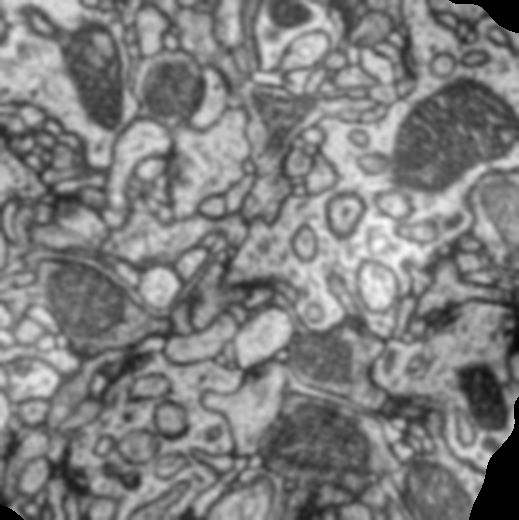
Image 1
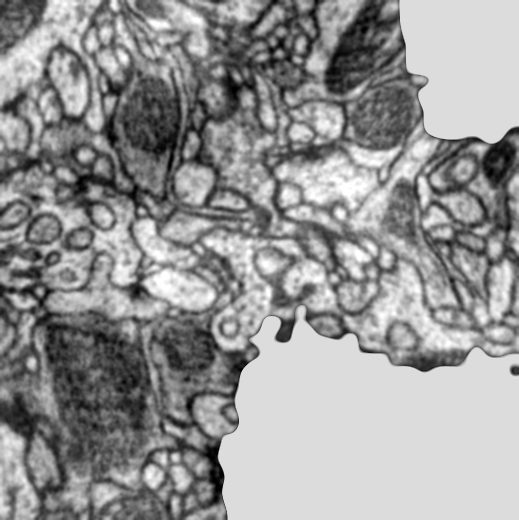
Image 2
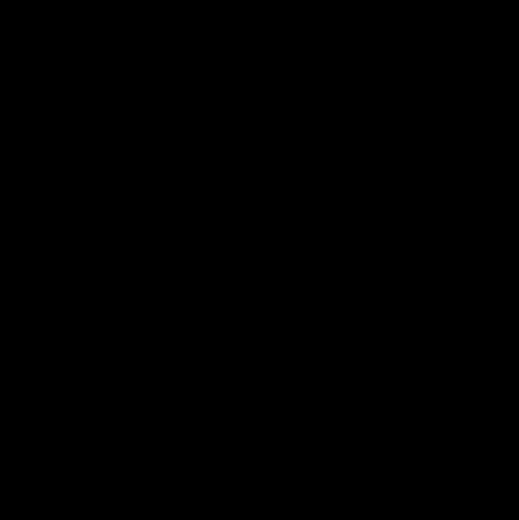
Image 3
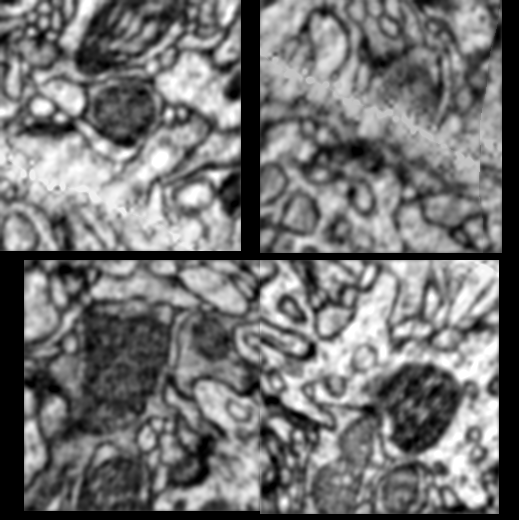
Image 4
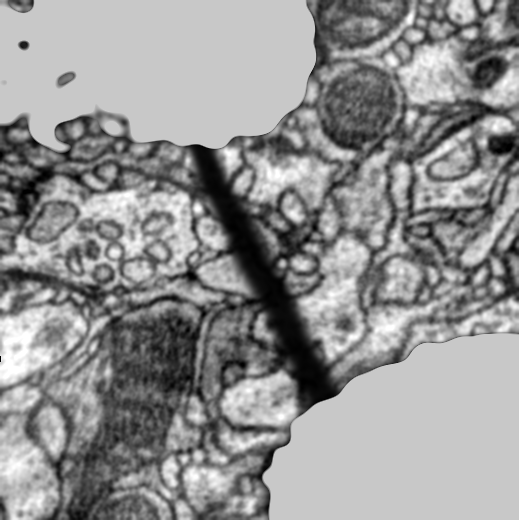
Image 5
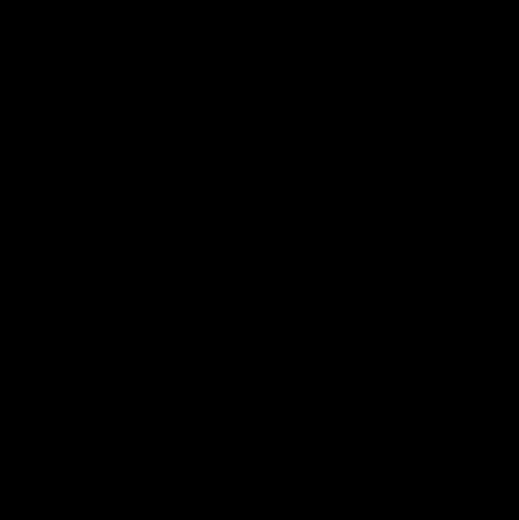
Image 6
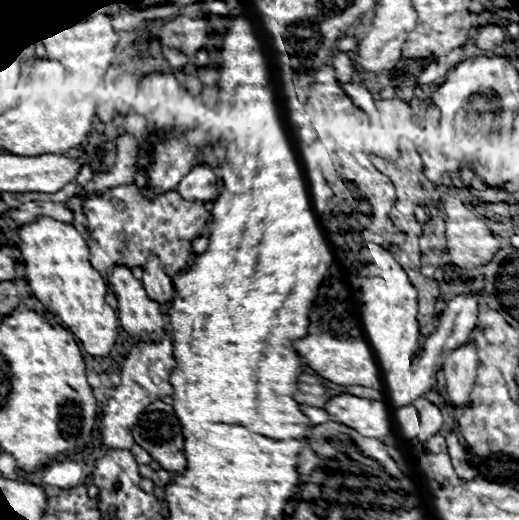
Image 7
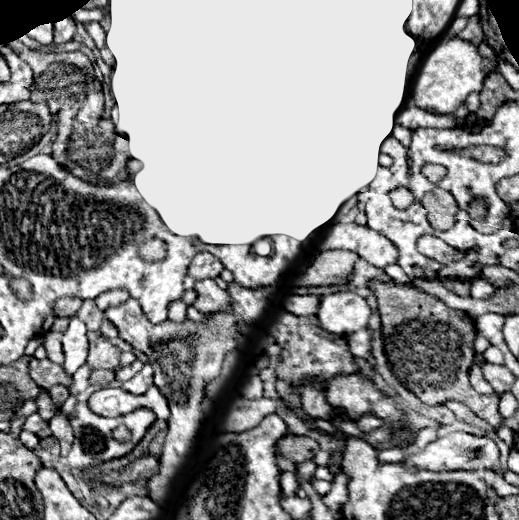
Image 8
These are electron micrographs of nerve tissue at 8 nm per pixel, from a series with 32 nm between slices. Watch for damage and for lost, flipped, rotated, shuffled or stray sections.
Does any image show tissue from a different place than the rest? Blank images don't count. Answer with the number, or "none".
7

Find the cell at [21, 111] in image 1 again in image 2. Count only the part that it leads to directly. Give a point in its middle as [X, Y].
[307, 24]

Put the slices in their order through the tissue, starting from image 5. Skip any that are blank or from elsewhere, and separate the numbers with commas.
5, 4, 2, 8, 1

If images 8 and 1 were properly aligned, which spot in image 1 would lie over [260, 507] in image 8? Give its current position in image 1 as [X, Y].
[60, 97]

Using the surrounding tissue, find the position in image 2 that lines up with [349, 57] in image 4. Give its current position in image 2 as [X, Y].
[93, 95]

